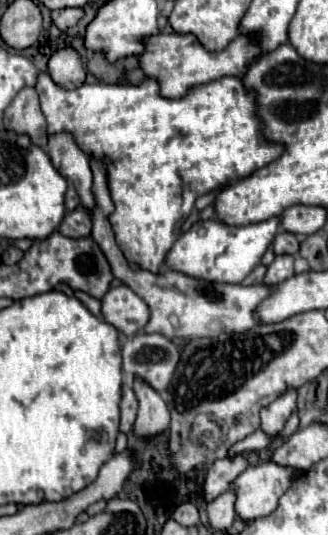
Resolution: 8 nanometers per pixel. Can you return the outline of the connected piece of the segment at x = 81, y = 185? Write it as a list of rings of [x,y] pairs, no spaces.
[[[69,132],[51,134],[47,148],[49,148],[49,156],[51,156],[57,172],[75,184],[75,188],[81,196],[81,204],[91,210],[95,204],[93,194],[91,194],[93,176],[91,176],[89,160],[87,160],[85,152],[77,146],[73,134],[69,134]]]

